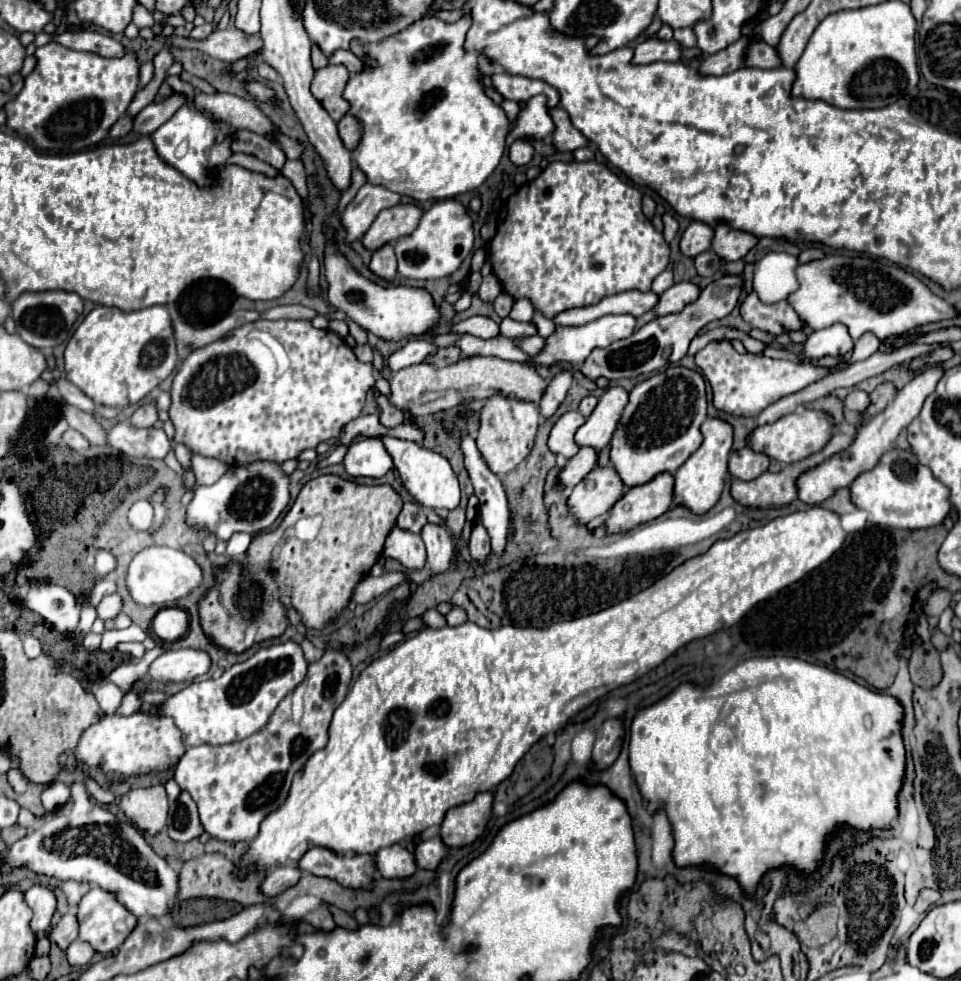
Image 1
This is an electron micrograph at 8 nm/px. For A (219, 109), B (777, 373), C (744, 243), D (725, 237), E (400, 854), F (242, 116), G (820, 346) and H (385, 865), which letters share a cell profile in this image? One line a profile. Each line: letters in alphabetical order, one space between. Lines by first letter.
A F
B
C D
E H
G

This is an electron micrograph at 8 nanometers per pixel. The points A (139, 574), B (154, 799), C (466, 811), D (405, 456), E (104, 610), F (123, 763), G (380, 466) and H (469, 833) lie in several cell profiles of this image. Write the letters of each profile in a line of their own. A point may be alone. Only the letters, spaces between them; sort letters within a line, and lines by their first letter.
A
B
C H
D
E
F
G

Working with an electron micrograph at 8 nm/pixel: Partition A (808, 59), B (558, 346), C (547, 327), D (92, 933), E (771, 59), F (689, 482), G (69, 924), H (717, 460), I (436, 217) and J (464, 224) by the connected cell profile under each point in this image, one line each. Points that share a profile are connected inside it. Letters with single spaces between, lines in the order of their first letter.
A
B
C
D
E
F H
G
I J

